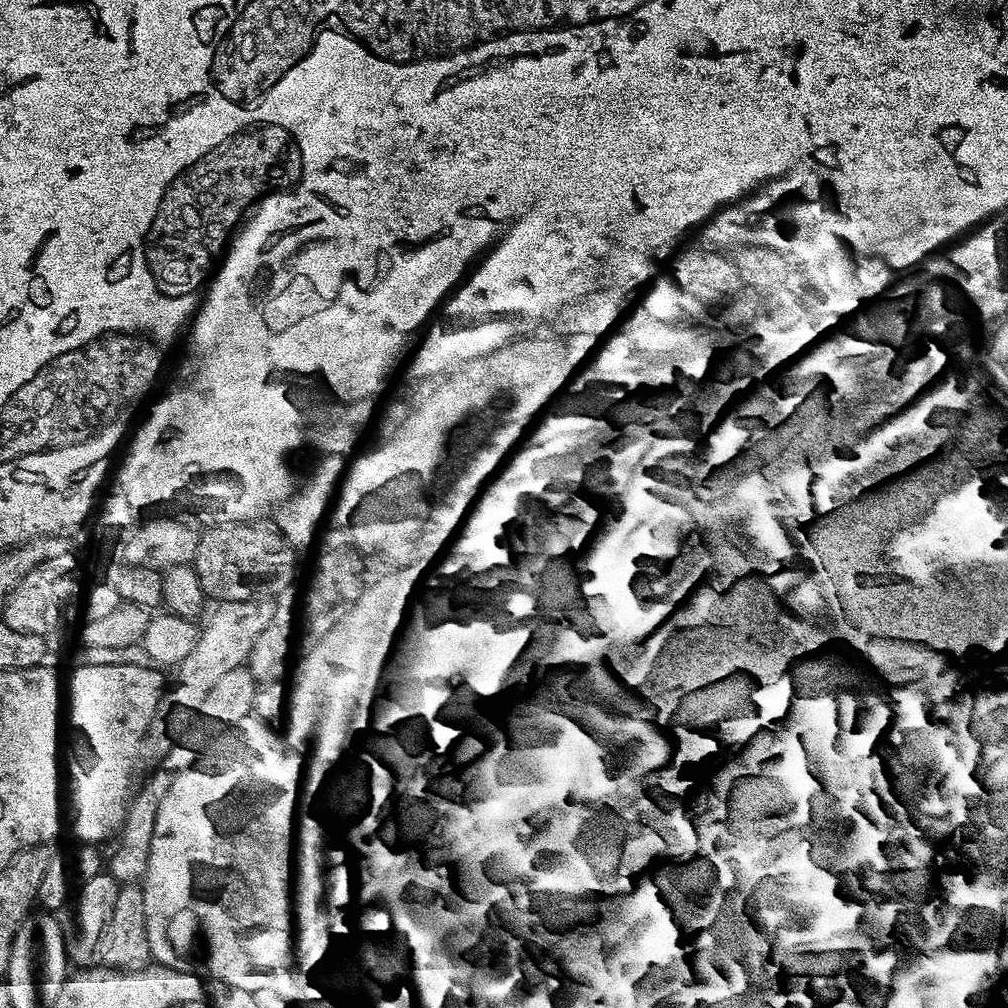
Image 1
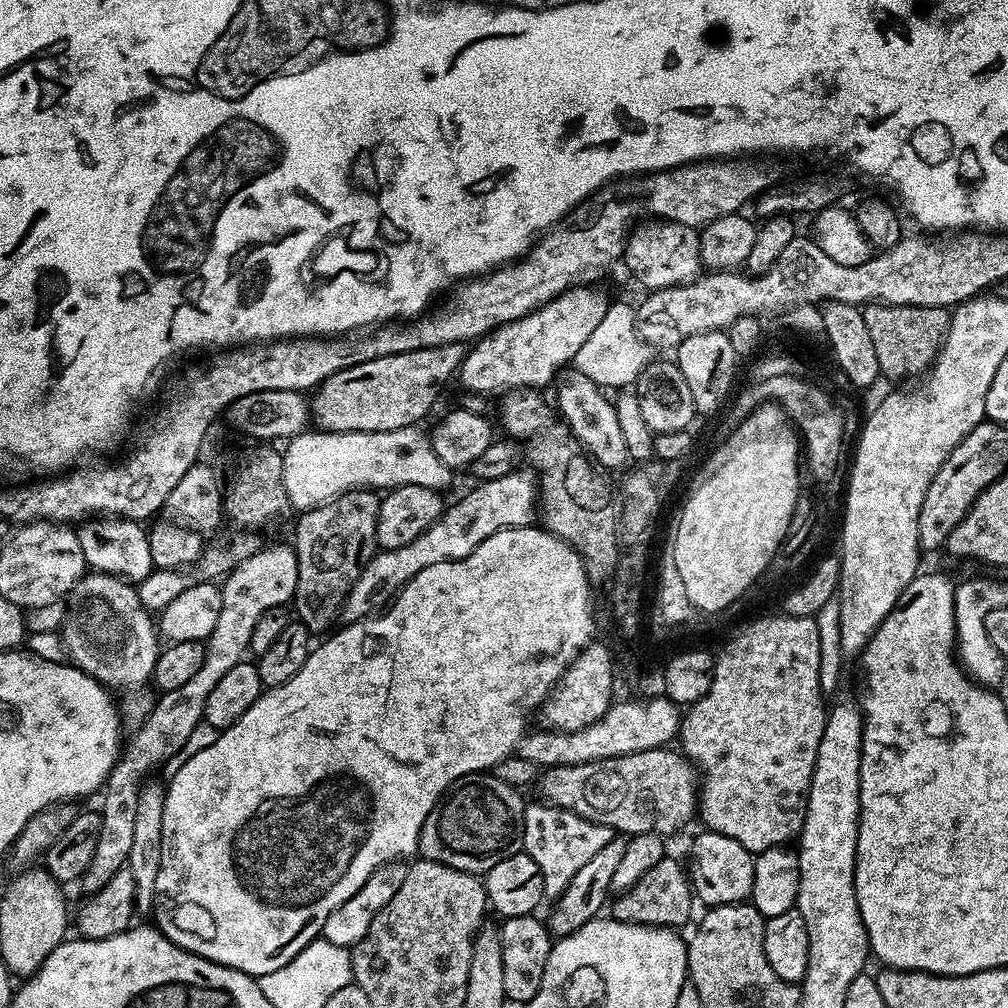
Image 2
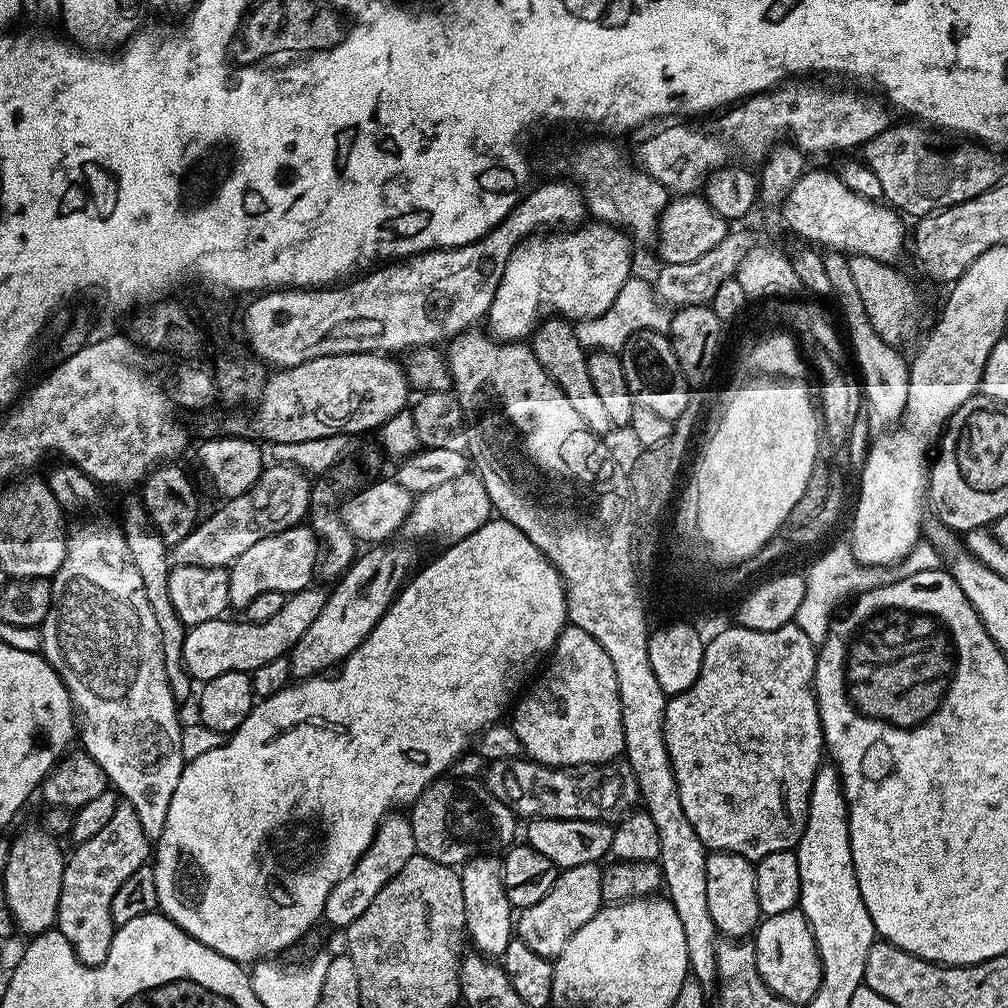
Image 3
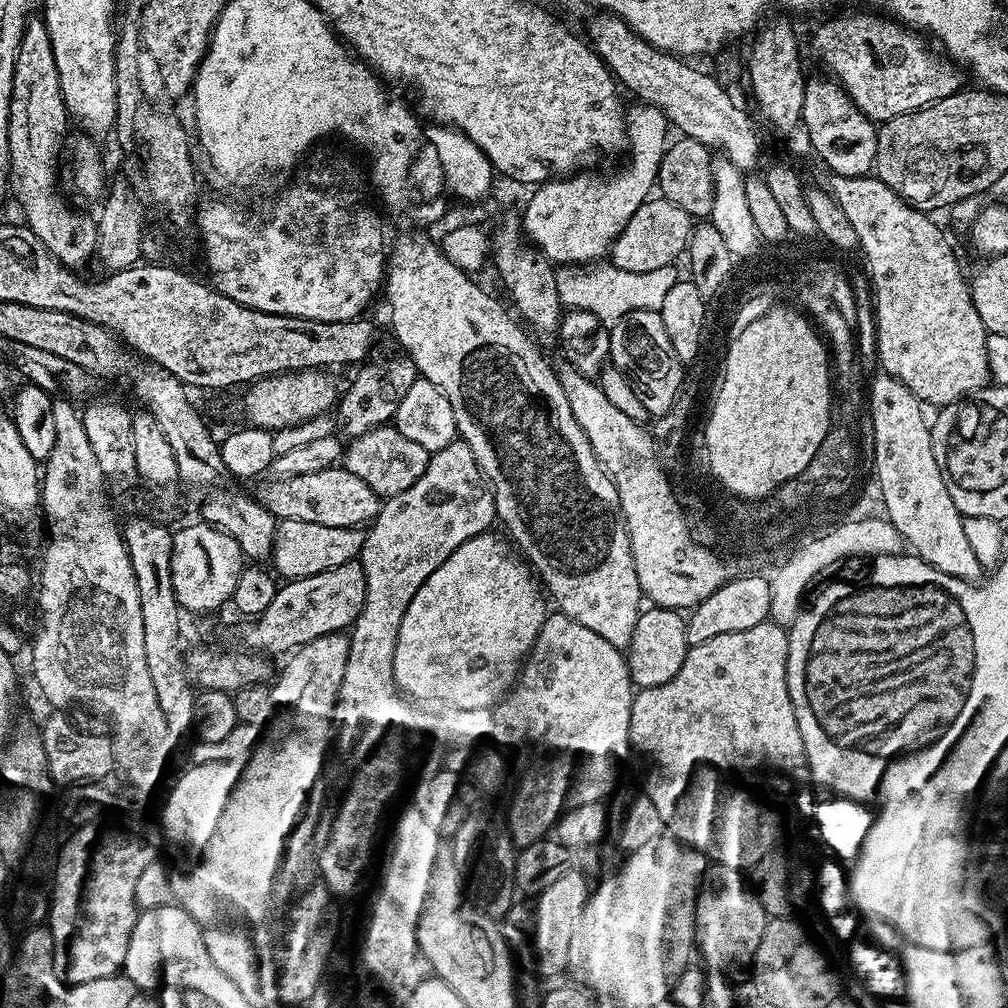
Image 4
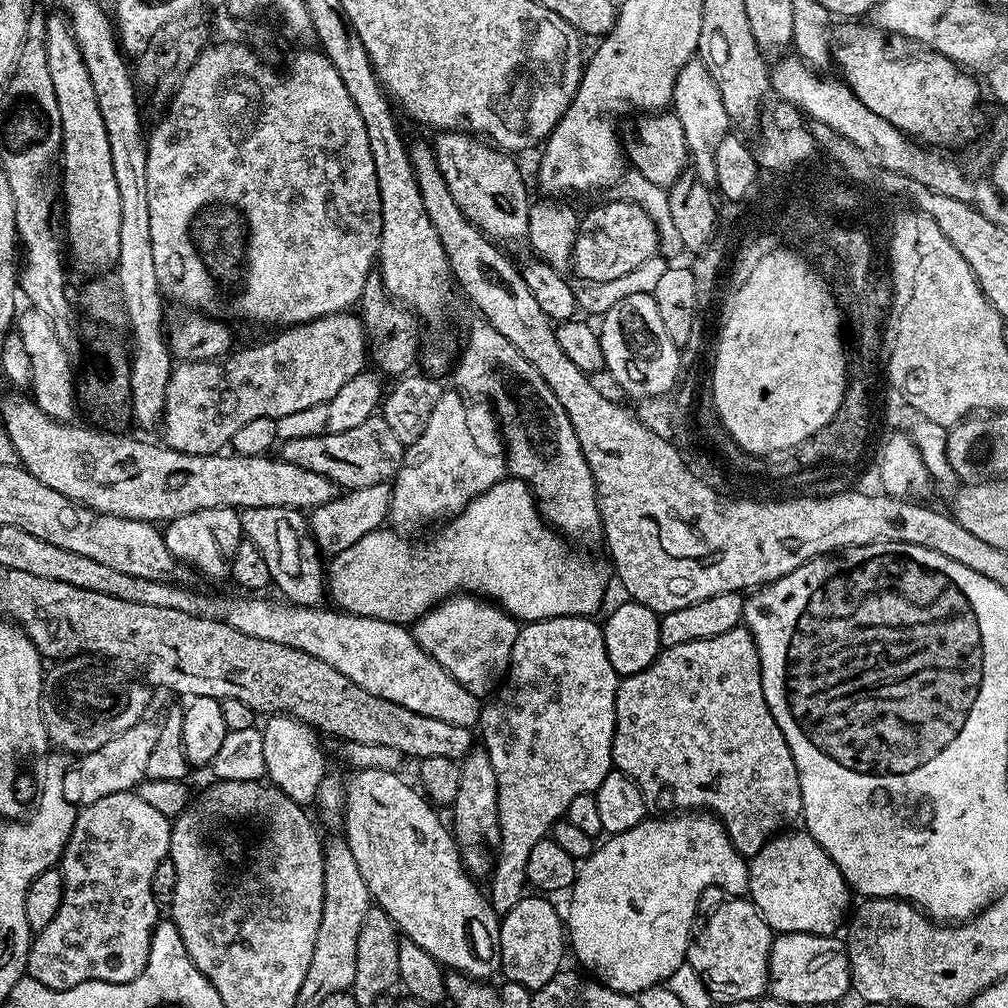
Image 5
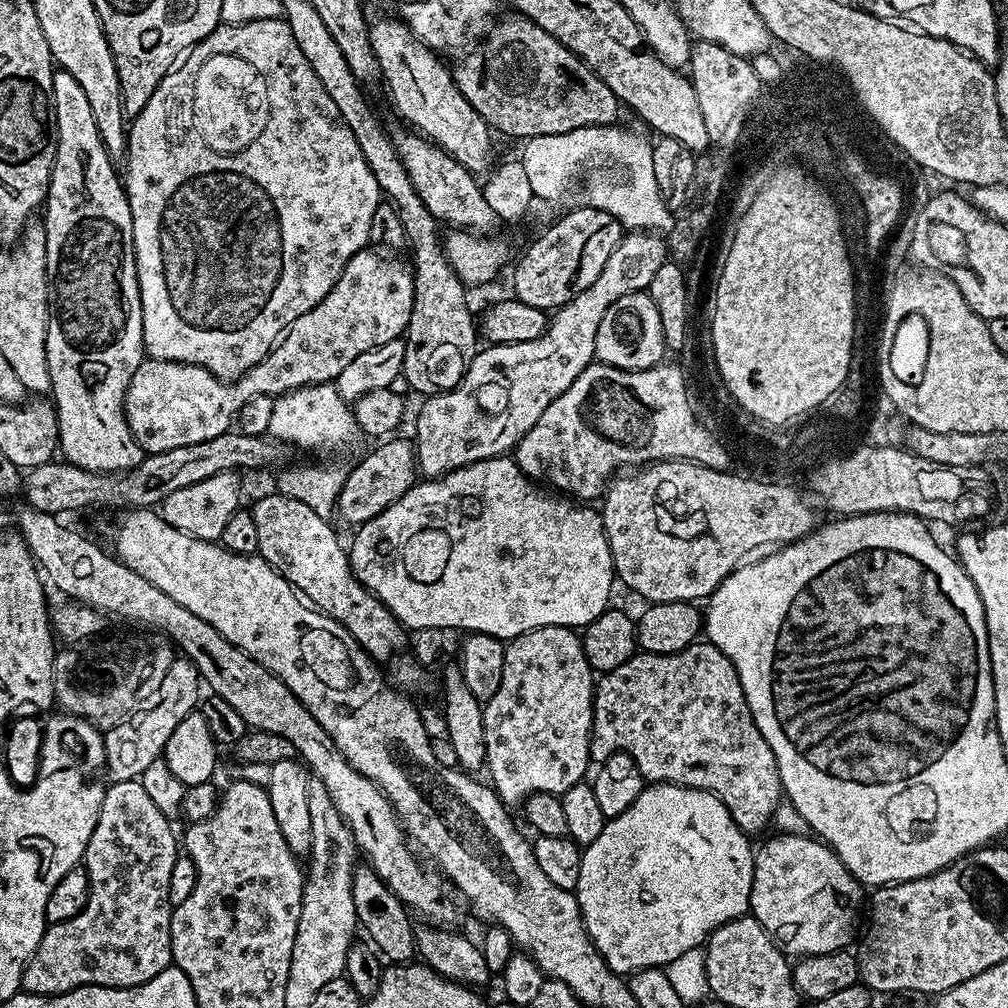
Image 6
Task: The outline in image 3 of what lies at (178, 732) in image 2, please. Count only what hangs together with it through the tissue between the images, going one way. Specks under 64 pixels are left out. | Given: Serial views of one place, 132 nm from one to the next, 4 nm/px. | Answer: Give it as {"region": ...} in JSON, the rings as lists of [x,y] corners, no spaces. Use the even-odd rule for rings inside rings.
{"region":[[[308,526],[287,528],[262,542],[254,542],[246,554],[242,554],[228,568],[230,582],[229,605],[233,609],[247,609],[251,600],[258,598],[260,592],[278,590],[285,594],[301,592],[309,587],[316,576],[316,560],[320,556],[321,543],[315,532]],[[121,803],[114,818],[86,842],[75,845],[64,862],[62,894],[58,894],[58,914],[55,931],[70,942],[74,954],[86,966],[96,968],[110,954],[112,939],[118,925],[112,920],[112,903],[118,886],[150,860],[150,841],[138,822],[138,814],[129,804]]]}

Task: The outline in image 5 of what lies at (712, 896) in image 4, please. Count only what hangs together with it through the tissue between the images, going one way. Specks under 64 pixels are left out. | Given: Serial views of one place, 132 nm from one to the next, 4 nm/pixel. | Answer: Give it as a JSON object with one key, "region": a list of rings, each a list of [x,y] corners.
{"region":[[[728,898],[725,904],[720,904],[708,916],[704,925],[701,923],[695,929],[694,935],[688,941],[686,963],[702,978],[706,990],[712,995],[717,1005],[726,1006],[730,1002],[746,1002],[759,1000],[768,992],[768,959],[774,933],[772,927],[762,918],[762,914],[748,898]]]}

